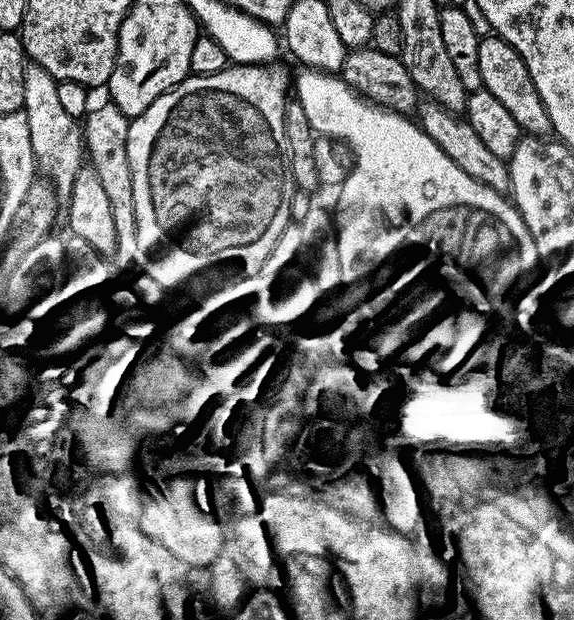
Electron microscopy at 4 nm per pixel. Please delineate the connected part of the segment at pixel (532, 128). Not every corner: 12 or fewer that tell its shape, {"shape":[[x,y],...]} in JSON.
{"shape":[[497,36],[480,41],[482,89],[519,131],[546,136],[548,108],[528,64]]}

